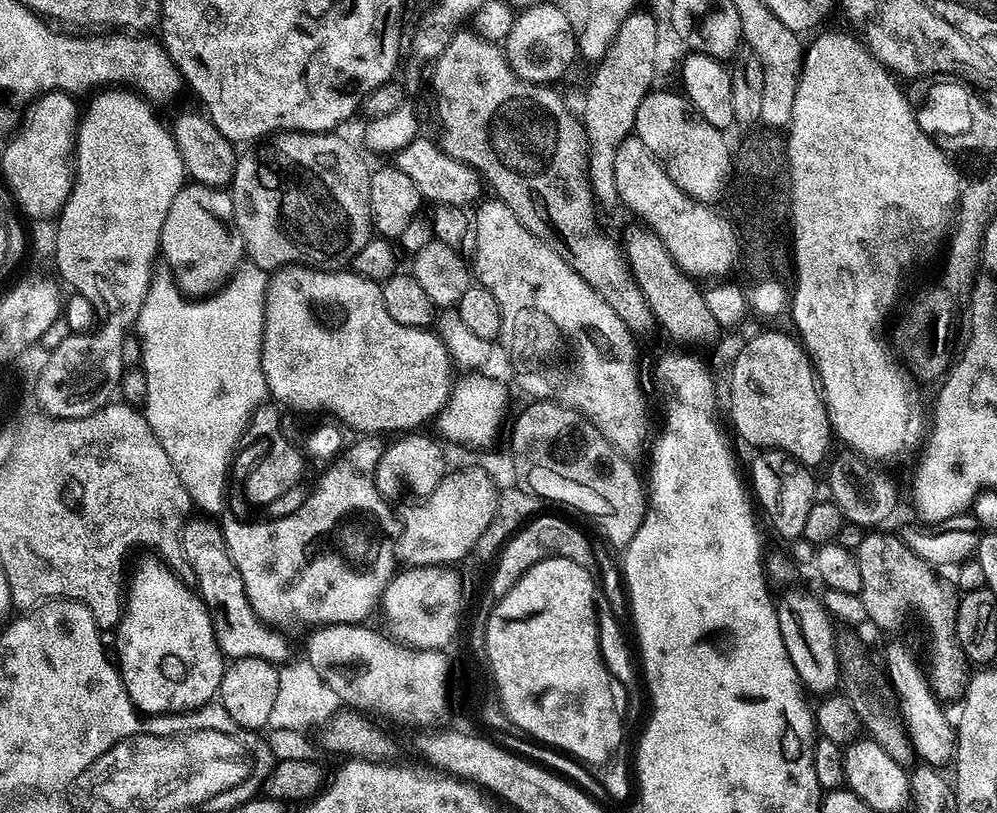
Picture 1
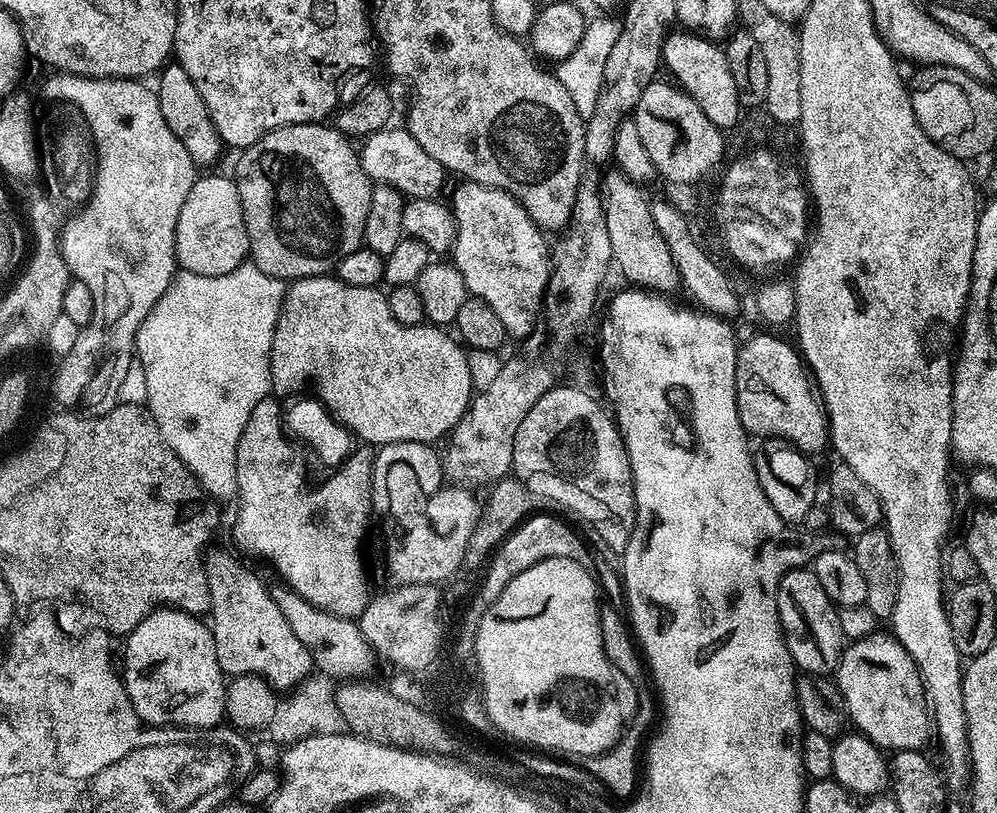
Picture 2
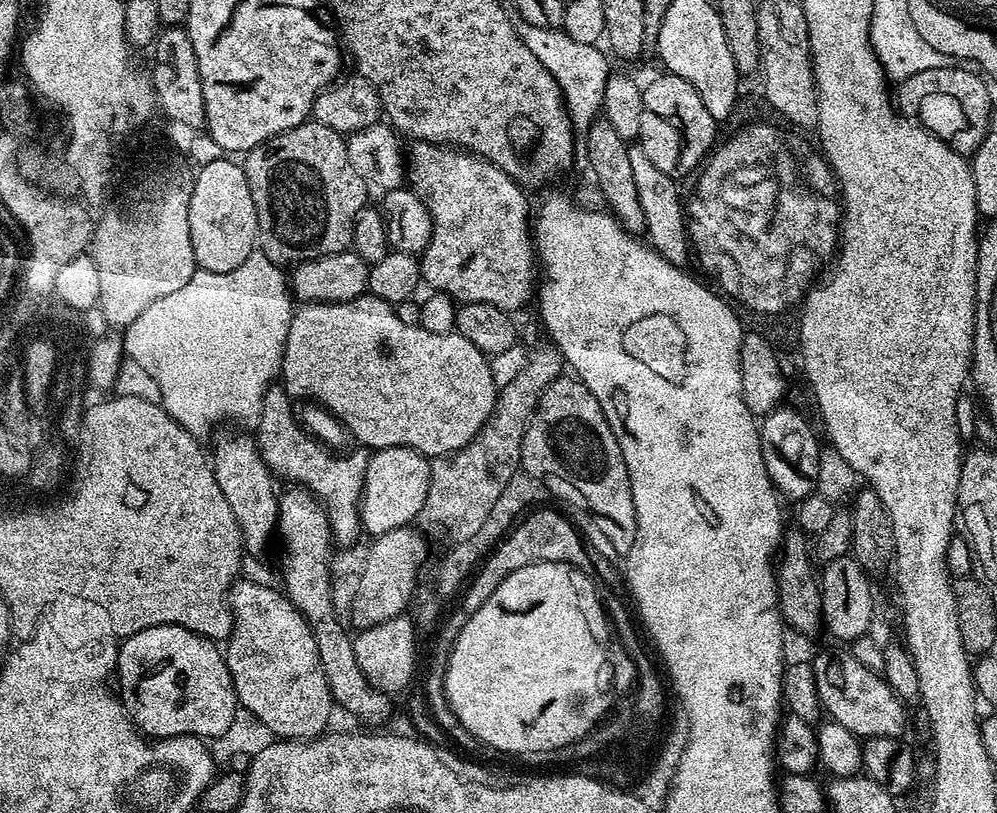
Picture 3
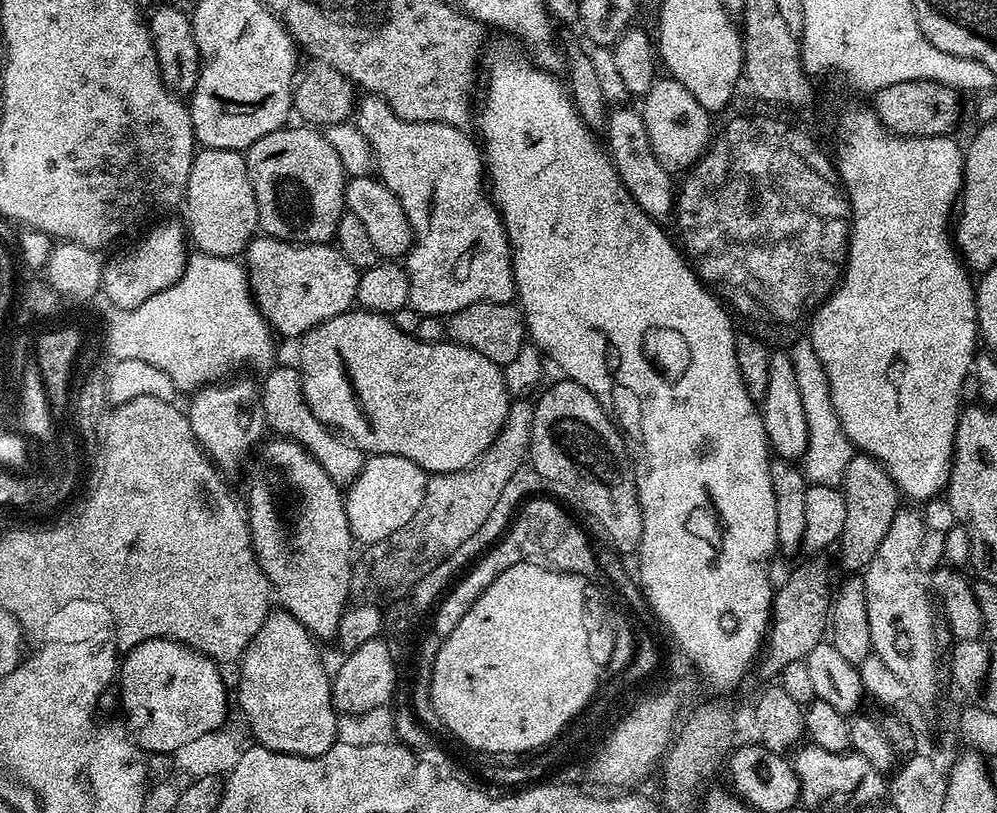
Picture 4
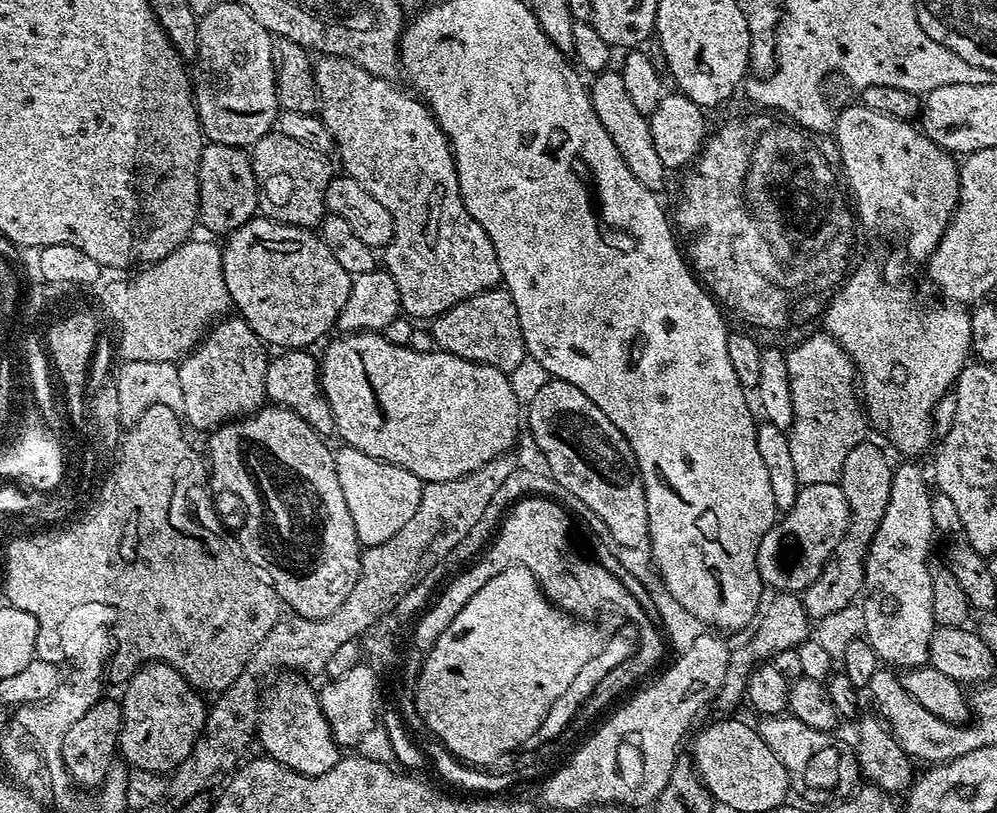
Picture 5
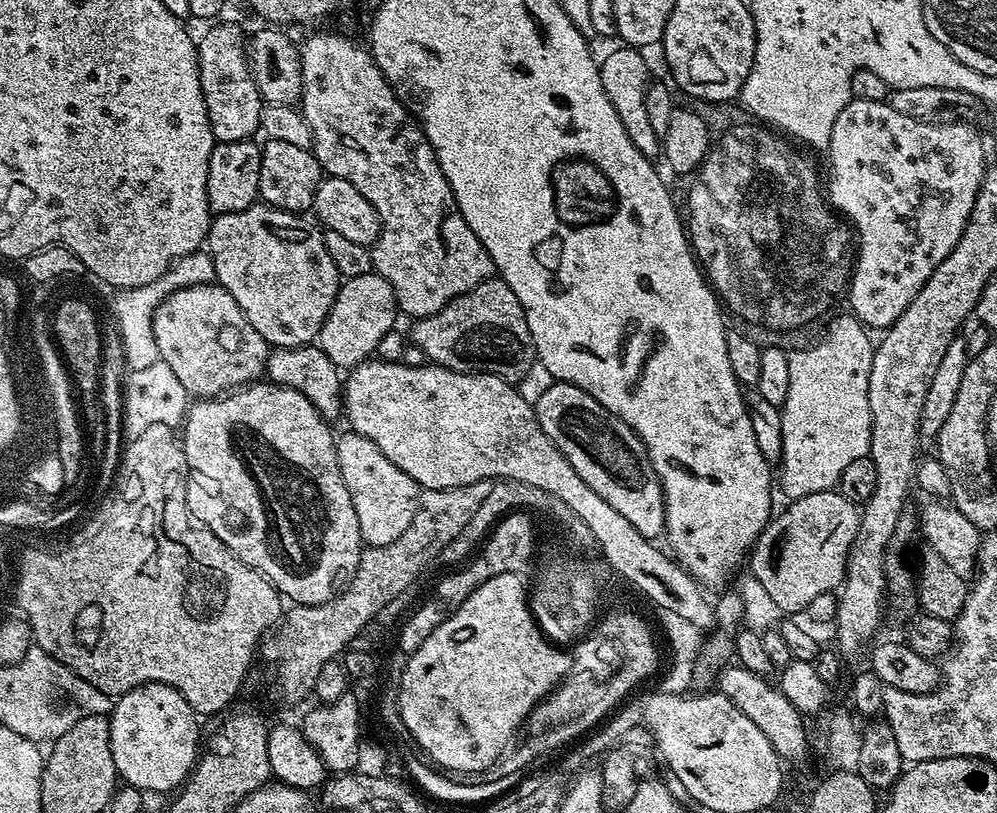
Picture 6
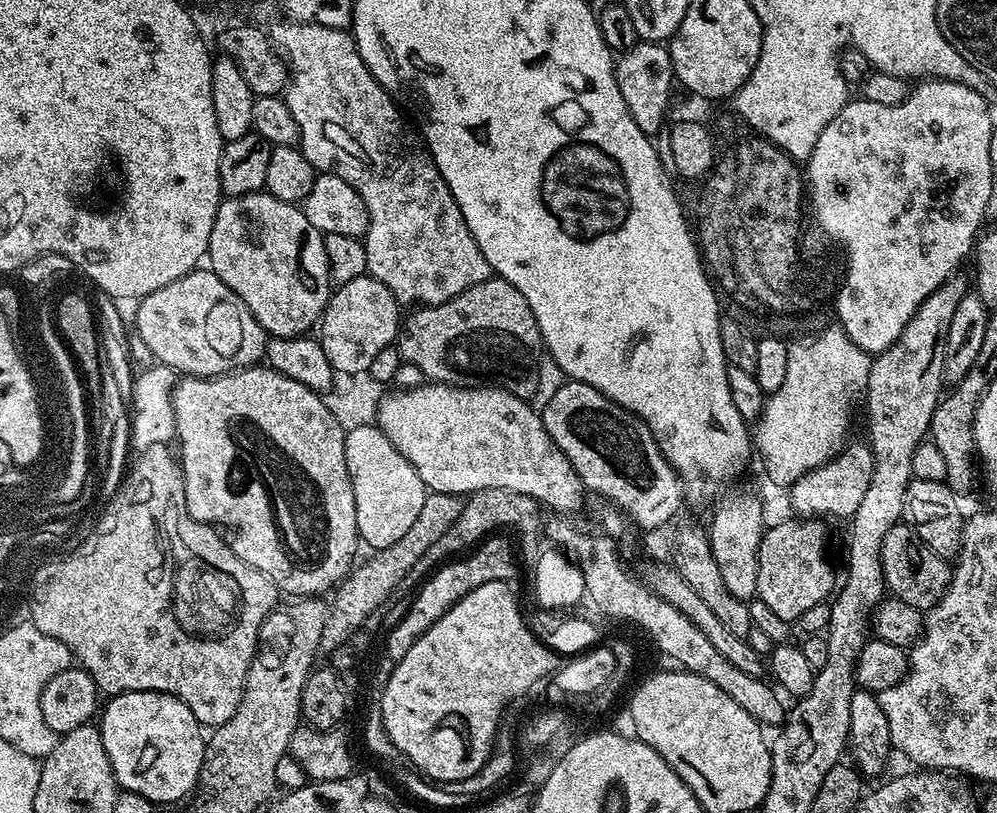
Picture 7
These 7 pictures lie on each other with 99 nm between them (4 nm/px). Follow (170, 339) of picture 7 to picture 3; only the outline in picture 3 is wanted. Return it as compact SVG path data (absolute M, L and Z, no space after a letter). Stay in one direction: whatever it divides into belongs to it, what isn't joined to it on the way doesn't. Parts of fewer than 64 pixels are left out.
M251 435L222 437L216 449L210 452L210 463L218 478L218 486L222 486L222 494L226 494L226 502L230 502L230 510L234 510L245 553L252 557L266 551L276 532L278 488L272 485L274 477L262 462L255 439Z

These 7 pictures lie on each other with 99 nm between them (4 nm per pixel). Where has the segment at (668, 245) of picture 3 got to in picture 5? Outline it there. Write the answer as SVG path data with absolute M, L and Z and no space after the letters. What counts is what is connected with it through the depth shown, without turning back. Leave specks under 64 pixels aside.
M605 70L595 77L596 80L590 84L590 95L592 105L598 114L598 122L606 126L606 134L614 138L614 146L618 146L618 154L622 154L622 162L630 166L630 174L642 182L652 192L659 193L664 184L666 169L662 158L658 158L658 150L654 150L654 138L650 134L648 125L649 117L643 116L630 102L630 94L626 94L626 86L622 86L622 78L619 71Z

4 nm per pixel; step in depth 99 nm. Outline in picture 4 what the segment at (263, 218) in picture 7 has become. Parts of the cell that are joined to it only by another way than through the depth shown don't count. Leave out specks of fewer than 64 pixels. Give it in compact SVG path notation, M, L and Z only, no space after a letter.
M260 234L249 242L242 260L255 302L273 333L302 338L314 326L356 304L360 272L331 243L287 244Z

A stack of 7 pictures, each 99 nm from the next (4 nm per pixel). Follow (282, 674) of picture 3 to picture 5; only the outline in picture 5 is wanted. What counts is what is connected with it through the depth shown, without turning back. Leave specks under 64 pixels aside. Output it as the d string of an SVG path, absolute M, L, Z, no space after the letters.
M299 675L285 676L288 677L278 681L269 692L267 689L263 697L260 720L256 723L258 744L282 766L303 776L321 776L340 761L342 749L330 730L330 722L326 722L326 714L322 714L317 689L312 689L304 681L307 679Z

